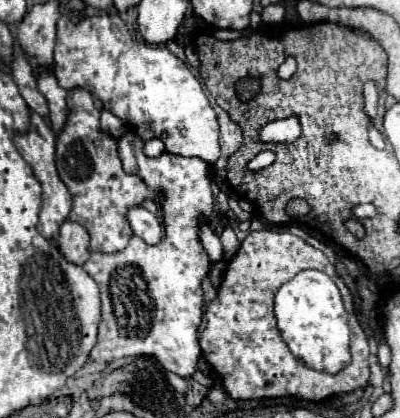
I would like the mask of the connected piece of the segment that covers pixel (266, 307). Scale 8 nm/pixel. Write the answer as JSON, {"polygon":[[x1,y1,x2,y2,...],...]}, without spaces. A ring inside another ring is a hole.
{"polygon":[[269,228,249,231,237,255,231,259,227,267,217,297,207,305,205,329,201,333,199,345,203,357,223,377,225,391,233,399,265,399,265,397,297,395,299,399,305,401,321,401,331,395,351,393,359,387,365,389,369,381,369,365,367,365,369,345,357,321,353,309,353,297,347,285,335,273,335,267,319,249,311,247,301,237,291,235,287,231,277,232],[303,269,319,269,327,273,341,289,349,313,353,361,349,367,345,367,345,371,337,375,325,375,313,371,305,367,301,361,293,359,285,343,281,343,281,333,277,331,277,323,273,315,273,297,285,281,289,281,293,275,297,275]]}

